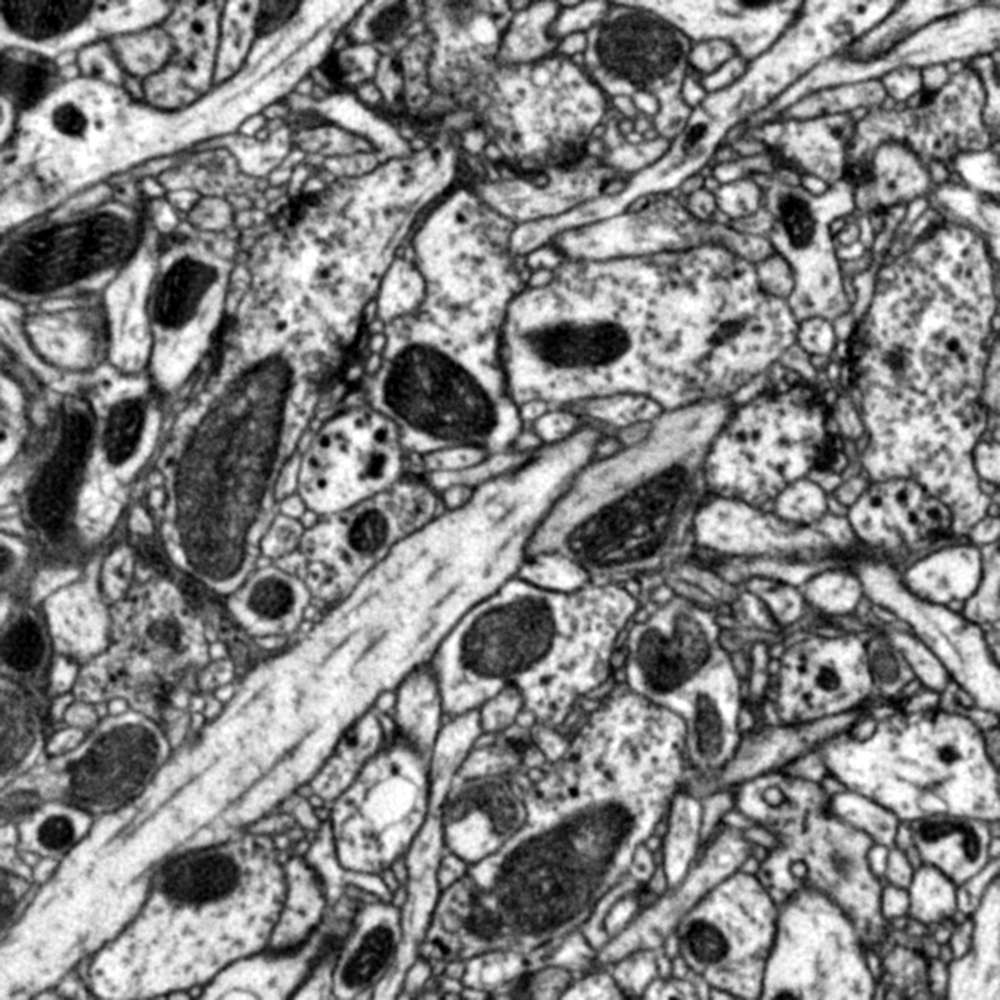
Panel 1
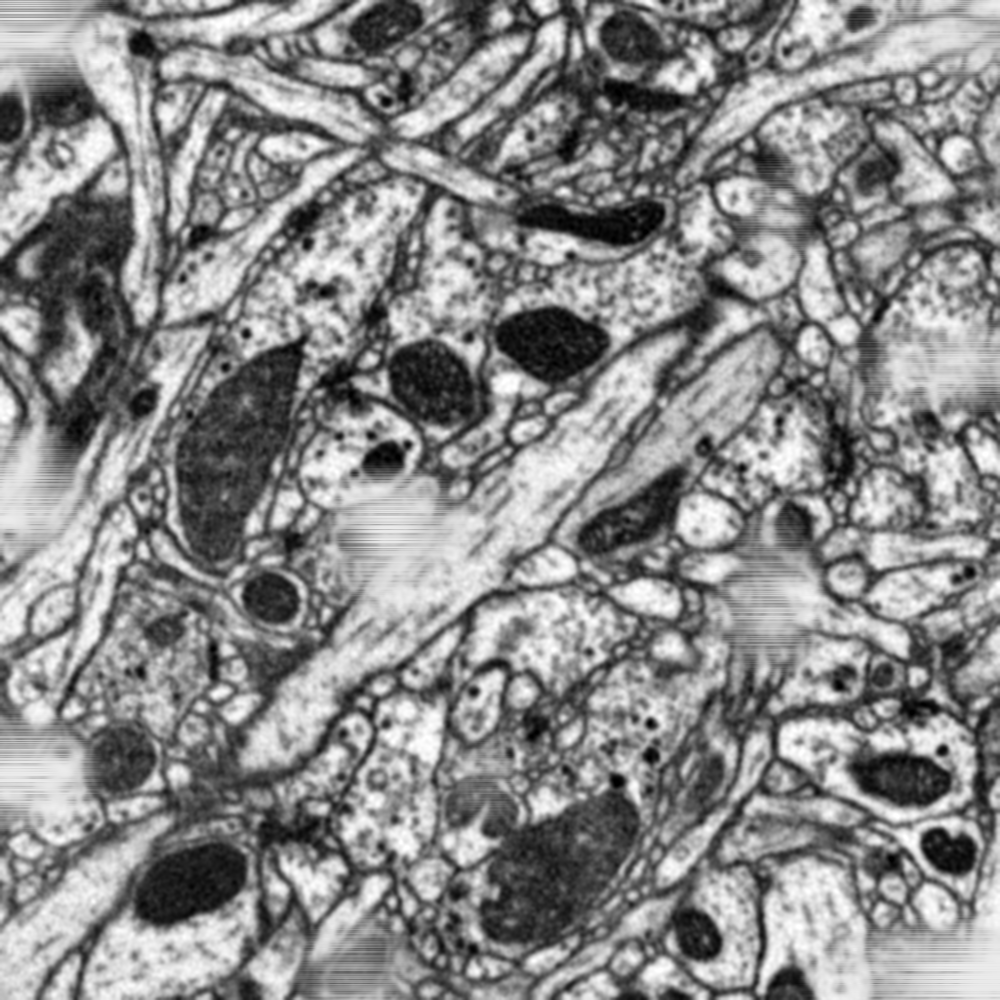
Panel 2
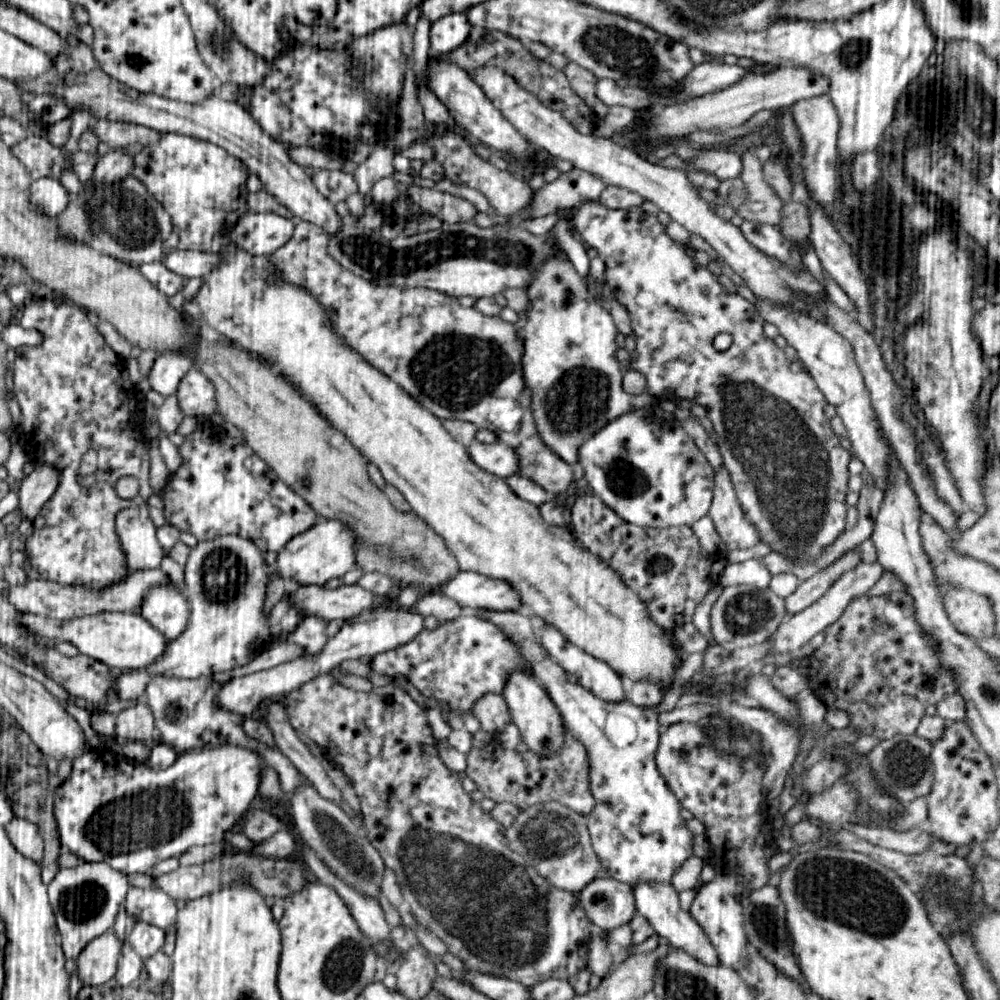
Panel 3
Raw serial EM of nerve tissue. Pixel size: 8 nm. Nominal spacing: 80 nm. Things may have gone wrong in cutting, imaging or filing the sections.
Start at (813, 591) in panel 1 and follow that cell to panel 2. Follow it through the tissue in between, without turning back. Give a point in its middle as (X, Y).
(846, 579)

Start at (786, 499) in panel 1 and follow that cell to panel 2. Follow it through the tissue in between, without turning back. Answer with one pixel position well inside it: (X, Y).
(790, 526)

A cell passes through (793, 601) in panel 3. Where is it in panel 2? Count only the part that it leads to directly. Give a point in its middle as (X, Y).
(165, 549)

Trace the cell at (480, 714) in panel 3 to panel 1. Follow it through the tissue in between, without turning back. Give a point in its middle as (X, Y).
(501, 714)

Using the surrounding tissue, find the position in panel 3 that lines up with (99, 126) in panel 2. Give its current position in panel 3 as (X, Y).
(897, 134)

